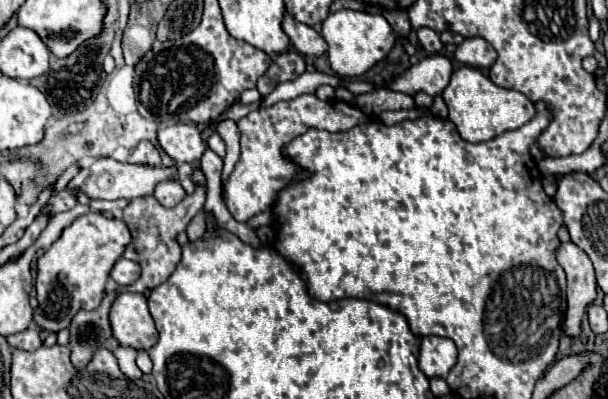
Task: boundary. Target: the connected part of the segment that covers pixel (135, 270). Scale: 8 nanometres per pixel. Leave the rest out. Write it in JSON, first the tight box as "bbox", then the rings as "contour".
{"bbox":[111,257,139,285],"contour":[[[121,257],[115,265],[113,265],[113,269],[111,269],[111,277],[119,283],[119,285],[129,285],[129,283],[133,283],[137,277],[139,277],[139,265],[135,263],[135,261],[129,261],[129,259],[125,259],[125,257]]]}

